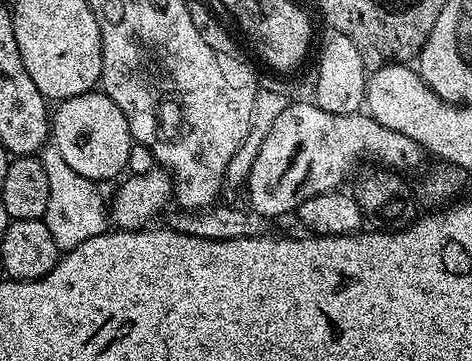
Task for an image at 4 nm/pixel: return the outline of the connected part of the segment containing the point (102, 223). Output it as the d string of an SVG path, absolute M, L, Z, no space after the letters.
M47 144L39 154L41 165L47 173L48 194L47 210L42 220L55 240L58 251L66 252L81 245L87 238L97 237L105 232L109 226L107 206L97 190L98 185L82 175L76 174L75 170L68 166L63 156L54 144Z

